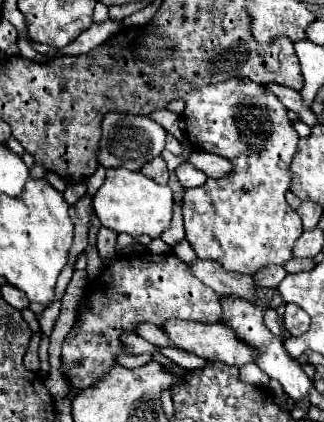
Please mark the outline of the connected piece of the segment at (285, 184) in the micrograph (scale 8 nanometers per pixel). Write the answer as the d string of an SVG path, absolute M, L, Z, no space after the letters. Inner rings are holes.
M179 77L177 83L175 83L175 91L179 91L179 93L181 93L179 97L185 101L183 119L185 119L185 131L187 131L187 139L189 139L189 143L191 143L195 149L199 149L199 151L205 151L205 153L213 151L213 153L217 153L217 155L229 159L231 165L233 165L231 173L227 173L225 177L221 177L221 179L207 179L205 185L195 187L195 189L187 189L187 191L185 191L185 197L183 197L185 239L191 243L191 247L195 249L195 253L199 255L199 259L213 259L213 261L221 263L227 271L237 271L237 273L249 273L249 275L253 275L255 271L263 269L263 267L269 265L269 263L273 263L273 265L285 265L287 261L293 259L293 245L295 245L295 241L299 239L299 235L303 233L299 215L297 215L297 213L287 205L287 201L285 201L285 193L287 193L287 189L291 187L291 173L279 165L279 163L291 163L293 155L295 155L297 149L299 149L299 135L297 135L297 131L293 129L291 119L287 117L287 107L285 107L285 105L283 105L283 103L281 103L281 101L267 89L267 87L257 85L257 83L249 81L249 79L229 79L229 81L209 83L209 85L199 87L199 85L195 85L195 83L191 83L191 81Z

